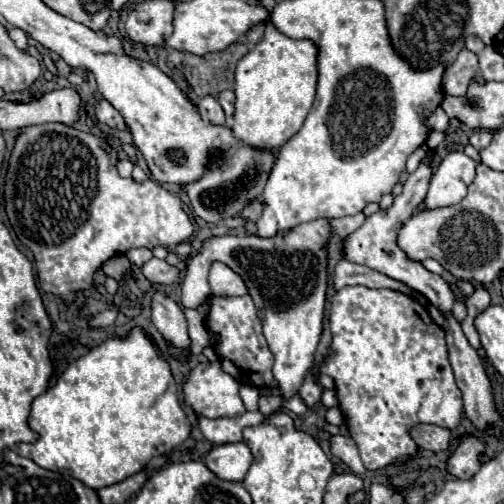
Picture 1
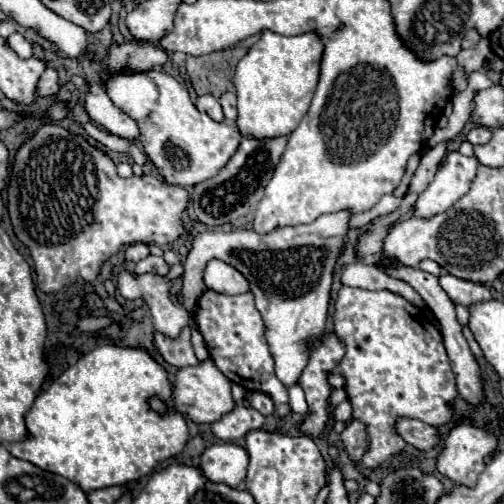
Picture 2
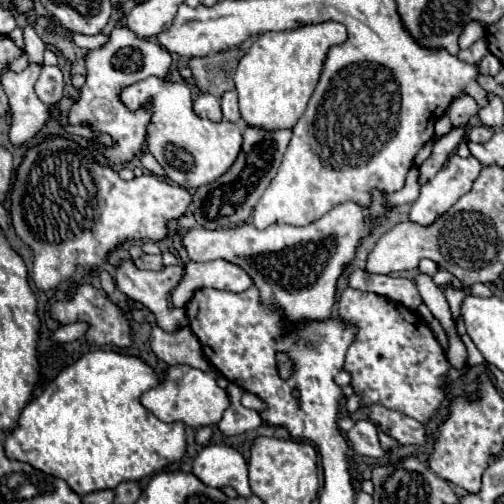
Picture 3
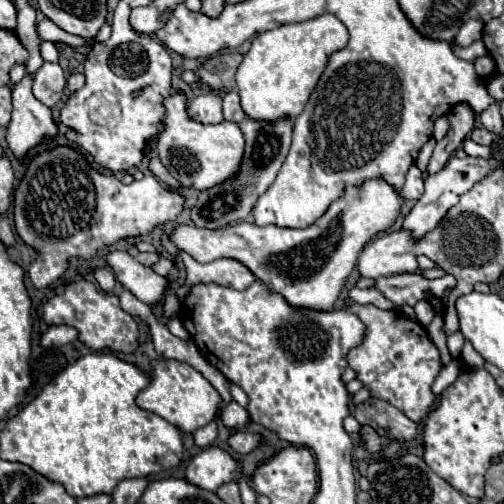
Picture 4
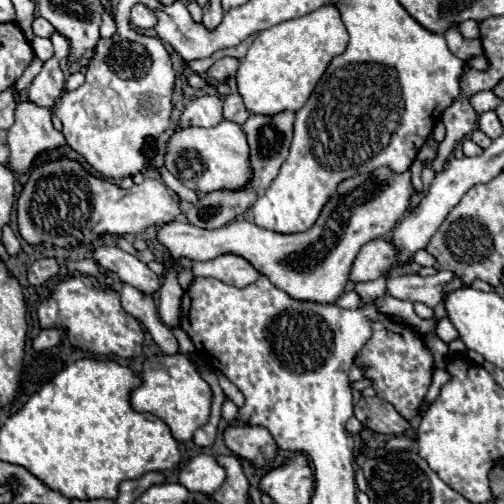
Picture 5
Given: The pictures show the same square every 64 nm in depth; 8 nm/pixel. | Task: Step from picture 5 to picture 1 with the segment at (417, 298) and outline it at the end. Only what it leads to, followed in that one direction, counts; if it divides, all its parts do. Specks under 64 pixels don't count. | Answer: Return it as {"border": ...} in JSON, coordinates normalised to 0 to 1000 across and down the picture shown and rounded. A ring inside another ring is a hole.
{"border":[[[675,516],[667,536],[663,536],[667,575],[675,575],[683,567],[706,567],[706,563],[726,567],[726,571],[774,571],[774,575],[790,575],[790,579],[802,579],[802,583],[825,591],[825,579],[817,571],[810,571],[806,563],[798,563],[790,556],[778,556],[778,552],[762,548],[758,540],[746,540],[730,528],[702,524],[702,520],[690,520],[690,516]]]}

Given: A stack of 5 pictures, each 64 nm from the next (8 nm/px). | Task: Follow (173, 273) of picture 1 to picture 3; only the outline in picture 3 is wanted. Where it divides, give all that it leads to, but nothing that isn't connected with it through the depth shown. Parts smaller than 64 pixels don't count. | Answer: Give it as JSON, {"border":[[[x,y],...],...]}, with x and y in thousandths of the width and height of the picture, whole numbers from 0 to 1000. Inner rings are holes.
{"border":[[[282,504],[274,516],[266,516],[266,524],[274,532],[286,532],[286,536],[321,536],[321,508],[302,508],[302,504]]]}

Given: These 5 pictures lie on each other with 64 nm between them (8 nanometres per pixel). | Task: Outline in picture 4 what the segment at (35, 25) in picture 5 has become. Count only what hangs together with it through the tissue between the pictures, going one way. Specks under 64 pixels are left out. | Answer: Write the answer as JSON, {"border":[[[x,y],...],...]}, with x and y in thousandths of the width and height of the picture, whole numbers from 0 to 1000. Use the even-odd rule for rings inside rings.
{"border":[[[95,36],[79,40],[79,44],[75,44],[75,52],[71,52],[71,60],[75,60],[75,71],[79,71],[83,79],[99,79],[99,83],[127,83],[127,87],[147,91],[147,95],[159,95],[159,91],[167,91],[167,87],[171,87],[163,75],[143,71],[143,67],[135,67],[135,63],[127,63],[127,60],[119,60],[119,56],[115,56],[111,48],[103,48]]]}

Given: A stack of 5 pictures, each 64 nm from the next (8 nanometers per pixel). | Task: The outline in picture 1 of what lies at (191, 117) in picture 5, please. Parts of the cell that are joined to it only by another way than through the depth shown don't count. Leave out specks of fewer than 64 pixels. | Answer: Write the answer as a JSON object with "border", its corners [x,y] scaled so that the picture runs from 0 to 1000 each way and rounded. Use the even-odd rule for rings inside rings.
{"border":[[[405,190],[405,194],[393,198],[389,210],[393,210],[393,222],[397,222],[409,238],[417,238],[421,246],[448,246],[444,218],[440,218],[440,210],[433,206],[429,194],[421,194],[421,190]]]}

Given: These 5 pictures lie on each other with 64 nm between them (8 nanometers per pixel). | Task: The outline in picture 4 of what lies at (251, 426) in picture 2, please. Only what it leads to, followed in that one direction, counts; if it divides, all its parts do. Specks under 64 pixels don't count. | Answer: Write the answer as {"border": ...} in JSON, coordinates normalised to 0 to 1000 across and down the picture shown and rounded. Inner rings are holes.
{"border":[[[464,794],[452,802],[452,806],[444,806],[444,813],[440,813],[440,837],[452,845],[452,849],[476,849],[476,845],[484,845],[488,837],[492,837],[492,817],[488,817],[488,810],[480,810],[480,806],[472,806]]]}

